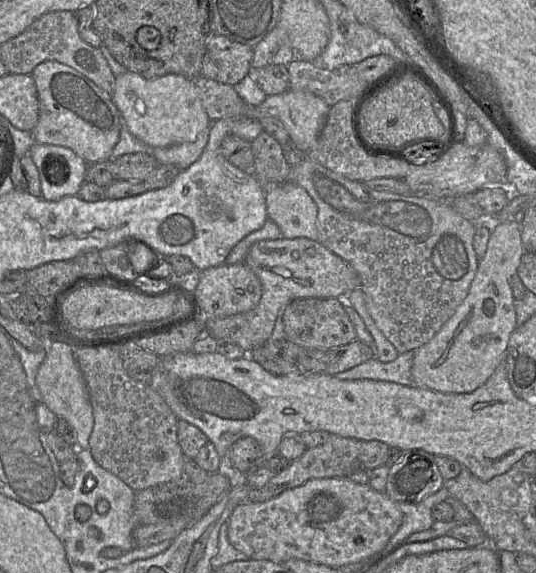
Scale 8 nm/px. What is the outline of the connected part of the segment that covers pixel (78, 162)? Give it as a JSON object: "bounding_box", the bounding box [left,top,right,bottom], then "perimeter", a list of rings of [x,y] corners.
{"bounding_box":[29,143,88,201],"perimeter":[[[34,143],[29,149],[29,155],[35,163],[41,184],[42,198],[47,201],[58,201],[65,196],[77,195],[85,182],[88,163],[67,147]]]}

